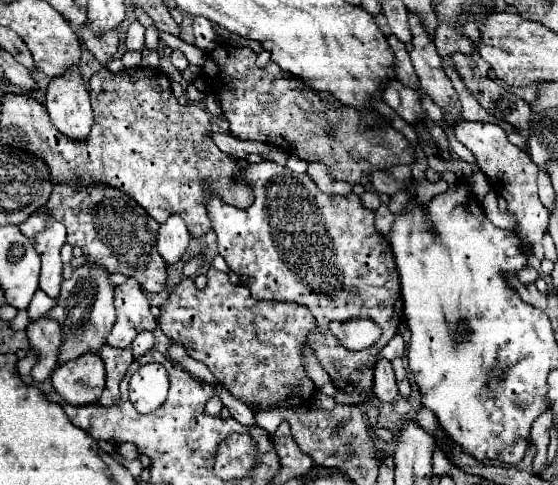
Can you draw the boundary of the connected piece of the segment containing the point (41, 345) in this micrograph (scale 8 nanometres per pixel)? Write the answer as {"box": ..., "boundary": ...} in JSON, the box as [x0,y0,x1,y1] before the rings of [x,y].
{"box":[26,317,62,381],"boundary":[[[40,317],[28,323],[26,333],[32,349],[40,357],[40,361],[32,369],[32,377],[36,381],[44,381],[56,369],[56,355],[62,343],[62,327],[50,317]]]}

